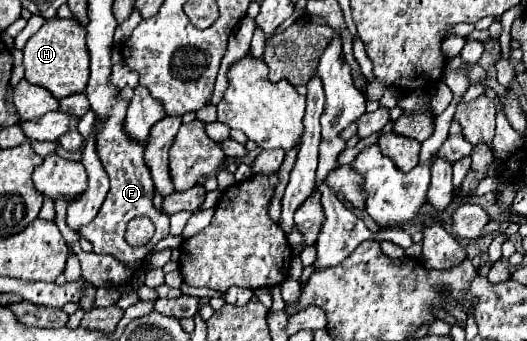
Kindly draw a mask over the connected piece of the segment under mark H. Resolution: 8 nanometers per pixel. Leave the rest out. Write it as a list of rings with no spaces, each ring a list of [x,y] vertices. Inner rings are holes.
[[[55,17],[45,21],[45,25],[23,47],[25,79],[51,91],[55,99],[63,99],[71,93],[83,91],[89,81],[89,53],[85,35],[85,27],[81,27],[75,19]]]

